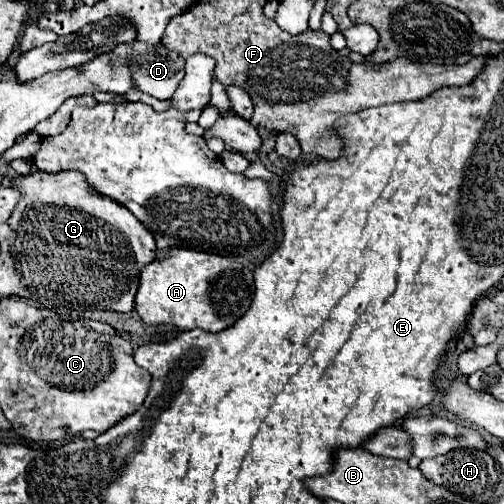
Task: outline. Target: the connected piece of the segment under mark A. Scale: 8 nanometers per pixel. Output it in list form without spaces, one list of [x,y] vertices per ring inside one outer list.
[[[179,249],[175,255],[155,259],[141,271],[135,311],[149,325],[175,325],[179,331],[203,329],[219,333],[231,327],[251,305],[253,273],[239,261],[223,255]]]

